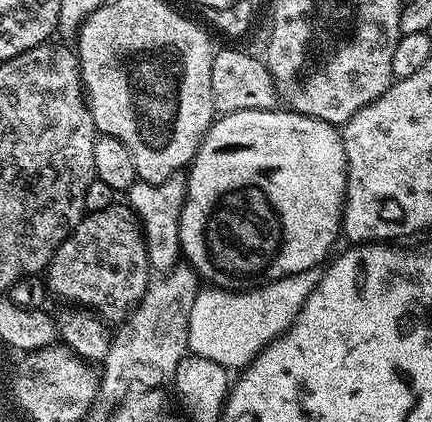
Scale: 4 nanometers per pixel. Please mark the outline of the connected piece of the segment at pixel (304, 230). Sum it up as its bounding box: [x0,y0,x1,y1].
[179,108,347,290]

